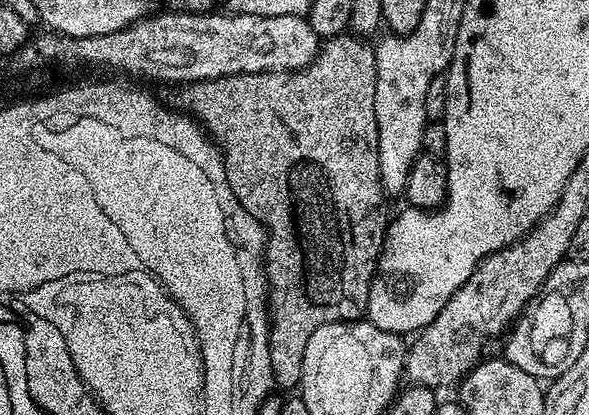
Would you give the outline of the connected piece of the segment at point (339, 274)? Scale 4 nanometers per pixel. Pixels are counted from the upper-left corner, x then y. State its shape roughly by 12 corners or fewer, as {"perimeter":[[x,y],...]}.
{"perimeter":[[376,49],[185,83],[264,226],[272,379],[365,315]]}

